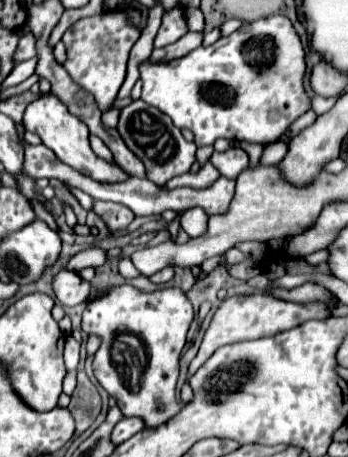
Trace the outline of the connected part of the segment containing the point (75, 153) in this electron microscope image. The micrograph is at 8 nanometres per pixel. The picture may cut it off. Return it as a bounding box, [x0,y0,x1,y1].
[23,92,127,182]

